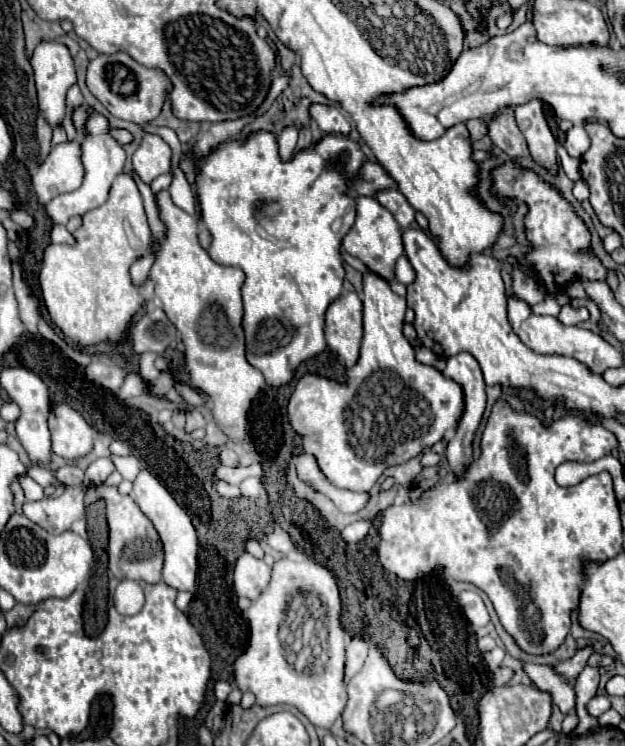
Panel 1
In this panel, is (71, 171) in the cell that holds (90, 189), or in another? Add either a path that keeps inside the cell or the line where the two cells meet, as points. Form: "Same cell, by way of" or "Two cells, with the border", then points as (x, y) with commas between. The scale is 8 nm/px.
Two cells, with the border (44, 205), (47, 205), (53, 198), (61, 194), (74, 192), (81, 186), (84, 168), (81, 162), (79, 140)

